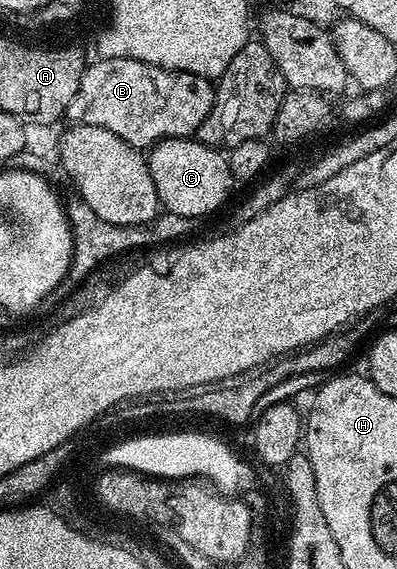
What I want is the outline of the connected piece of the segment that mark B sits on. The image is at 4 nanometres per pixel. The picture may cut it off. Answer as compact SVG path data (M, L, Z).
M100 57L93 65L91 62L85 68L82 83L78 83L78 95L70 99L66 117L72 123L106 127L106 131L114 131L114 135L118 135L135 149L144 151L168 137L191 138L202 123L202 119L210 115L215 98L213 82L207 77L183 73L177 69L163 69L129 57Z

